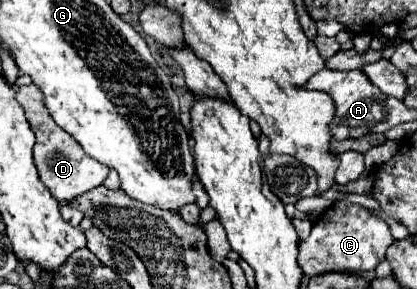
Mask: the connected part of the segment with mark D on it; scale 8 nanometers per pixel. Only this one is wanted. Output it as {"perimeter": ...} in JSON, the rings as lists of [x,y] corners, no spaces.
{"perimeter":[[[35,84],[19,86],[17,88],[17,102],[25,108],[25,116],[31,124],[31,130],[37,136],[37,142],[33,148],[33,158],[35,158],[35,166],[39,170],[39,178],[49,188],[49,192],[53,194],[53,198],[57,202],[61,202],[61,204],[71,202],[77,196],[103,184],[103,180],[109,174],[109,168],[105,164],[97,162],[95,158],[91,158],[89,154],[85,154],[83,148],[75,142],[75,138],[71,138],[63,128],[59,128],[55,124],[49,110],[45,108],[45,96]]]}

